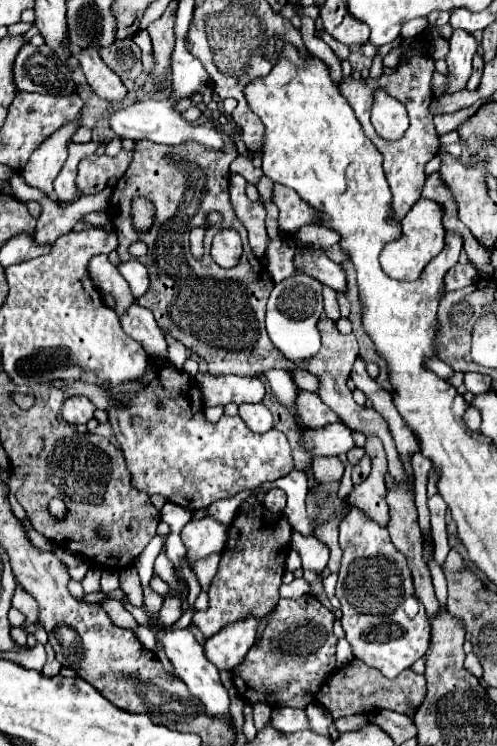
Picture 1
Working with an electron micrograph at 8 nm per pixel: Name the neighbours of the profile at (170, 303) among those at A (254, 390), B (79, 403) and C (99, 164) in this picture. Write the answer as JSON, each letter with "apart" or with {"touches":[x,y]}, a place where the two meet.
{"A":{"touches":[232,374]},"B":"apart","C":{"touches":[129,166]}}

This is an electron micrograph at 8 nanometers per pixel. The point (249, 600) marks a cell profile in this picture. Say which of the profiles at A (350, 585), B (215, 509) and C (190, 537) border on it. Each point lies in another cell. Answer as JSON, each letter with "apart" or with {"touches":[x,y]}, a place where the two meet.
{"A":"apart","B":{"touches":[238,508]},"C":{"touches":[225,540]}}

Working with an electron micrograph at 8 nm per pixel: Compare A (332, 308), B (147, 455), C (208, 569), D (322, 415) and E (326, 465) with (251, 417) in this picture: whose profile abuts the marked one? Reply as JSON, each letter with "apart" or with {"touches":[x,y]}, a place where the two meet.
{"A":"apart","B":{"touches":[250,429]},"C":"apart","D":"apart","E":"apart"}

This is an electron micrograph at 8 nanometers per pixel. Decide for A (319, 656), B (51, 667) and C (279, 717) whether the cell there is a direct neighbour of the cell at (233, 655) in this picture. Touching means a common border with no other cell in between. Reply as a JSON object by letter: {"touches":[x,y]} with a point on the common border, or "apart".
{"A":{"touches":[244,656]},"B":"apart","C":"apart"}

